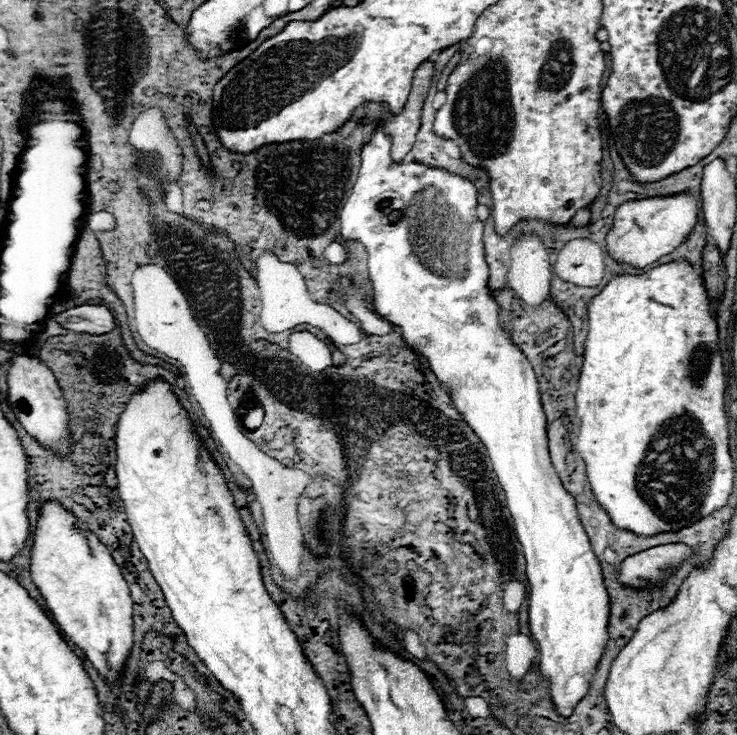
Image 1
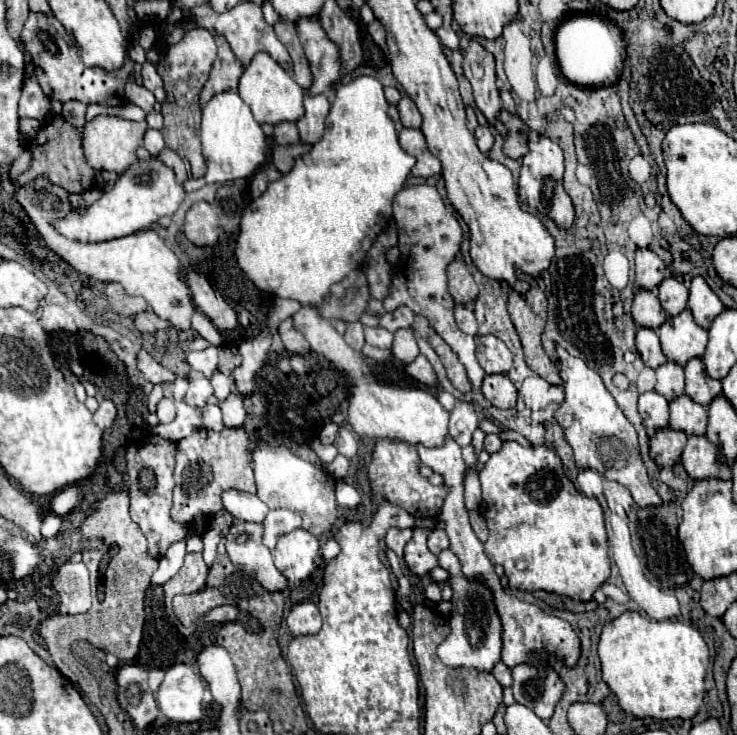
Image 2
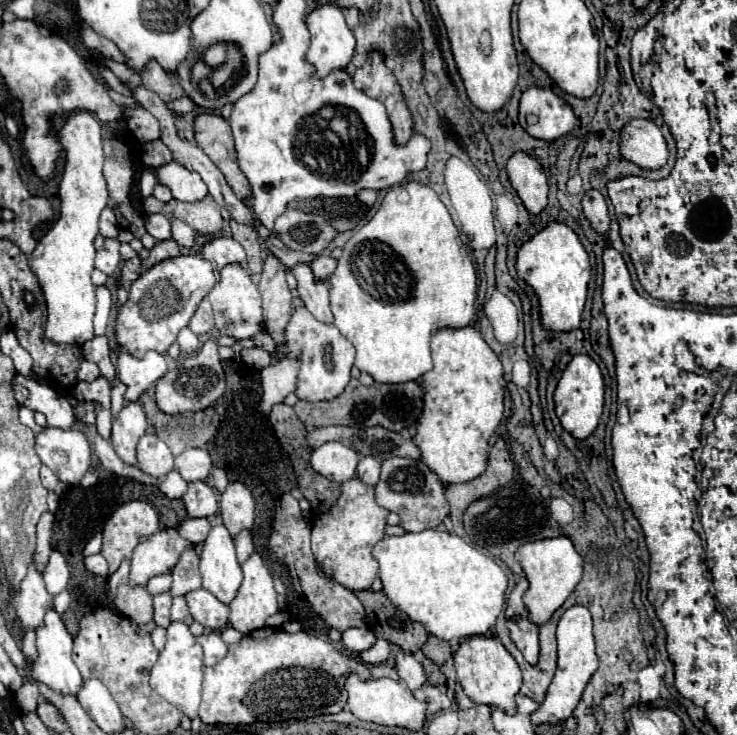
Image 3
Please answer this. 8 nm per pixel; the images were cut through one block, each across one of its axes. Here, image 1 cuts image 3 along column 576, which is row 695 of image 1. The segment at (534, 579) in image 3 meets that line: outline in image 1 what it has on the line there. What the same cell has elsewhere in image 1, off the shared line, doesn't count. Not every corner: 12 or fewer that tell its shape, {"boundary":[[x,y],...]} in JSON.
{"boundary":[[376,126],[340,220],[378,314],[486,444],[570,716],[600,562],[500,326],[470,180]]}

